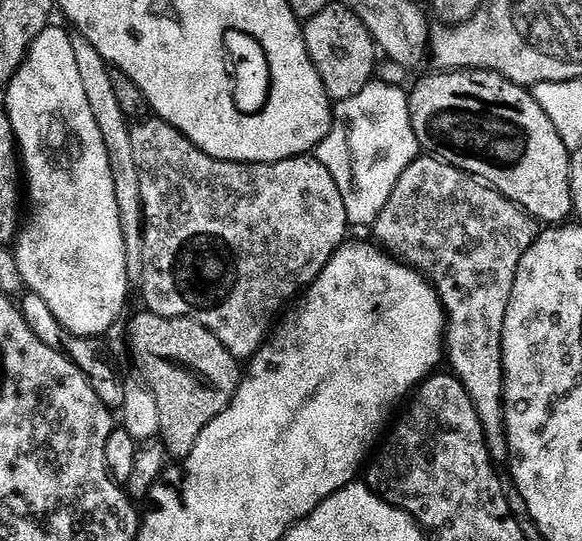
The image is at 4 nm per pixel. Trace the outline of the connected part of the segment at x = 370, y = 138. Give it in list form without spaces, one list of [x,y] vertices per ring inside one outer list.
[[[400,87],[378,88],[372,115],[363,121],[354,122],[350,131],[354,134],[350,147],[355,152],[348,163],[346,178],[335,165],[342,159],[340,154],[319,150],[316,161],[324,165],[337,182],[350,224],[357,229],[372,224],[375,226],[379,222],[389,208],[388,203],[393,202],[405,174],[421,158],[419,138],[416,137],[414,127],[409,126],[409,92]]]

